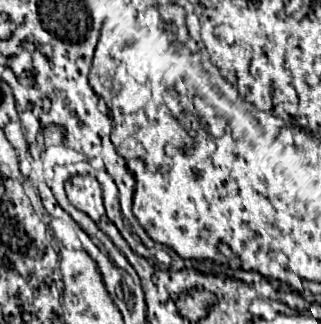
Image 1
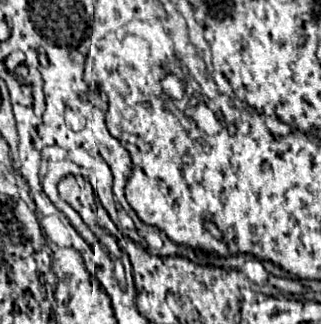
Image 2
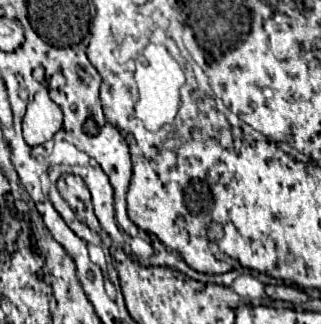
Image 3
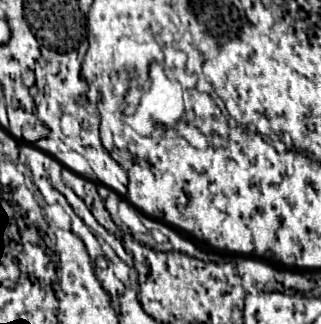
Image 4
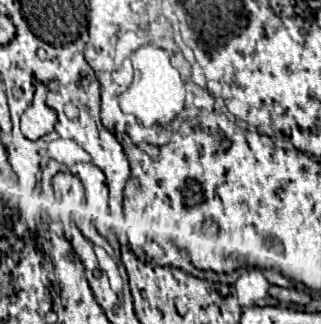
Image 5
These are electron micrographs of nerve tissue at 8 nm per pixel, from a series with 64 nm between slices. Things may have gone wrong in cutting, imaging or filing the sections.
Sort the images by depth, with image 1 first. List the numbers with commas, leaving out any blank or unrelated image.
1, 2, 4, 5, 3

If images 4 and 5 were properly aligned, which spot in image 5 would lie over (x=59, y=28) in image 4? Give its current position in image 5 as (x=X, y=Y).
(x=59, y=20)

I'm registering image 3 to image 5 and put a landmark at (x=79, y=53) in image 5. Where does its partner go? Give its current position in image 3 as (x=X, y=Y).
(x=83, y=54)

